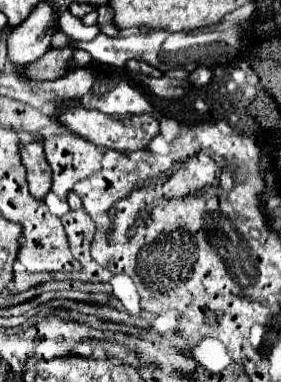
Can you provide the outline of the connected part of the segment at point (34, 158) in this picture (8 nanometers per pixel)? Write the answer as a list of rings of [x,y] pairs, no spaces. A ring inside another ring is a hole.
[[[36,138],[32,142],[22,142],[20,158],[22,158],[22,166],[26,168],[26,174],[28,174],[28,186],[30,186],[32,196],[42,200],[52,184],[52,172],[46,162],[46,156],[44,156],[42,138]]]

